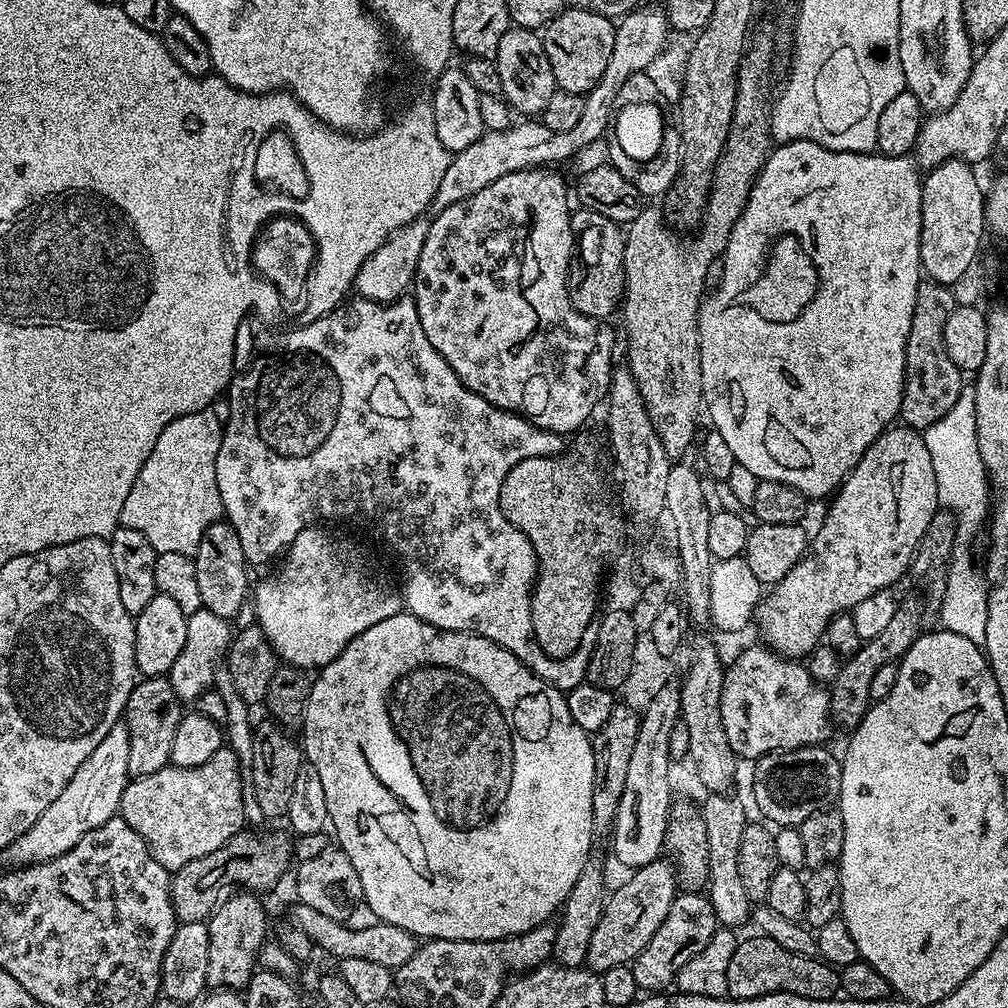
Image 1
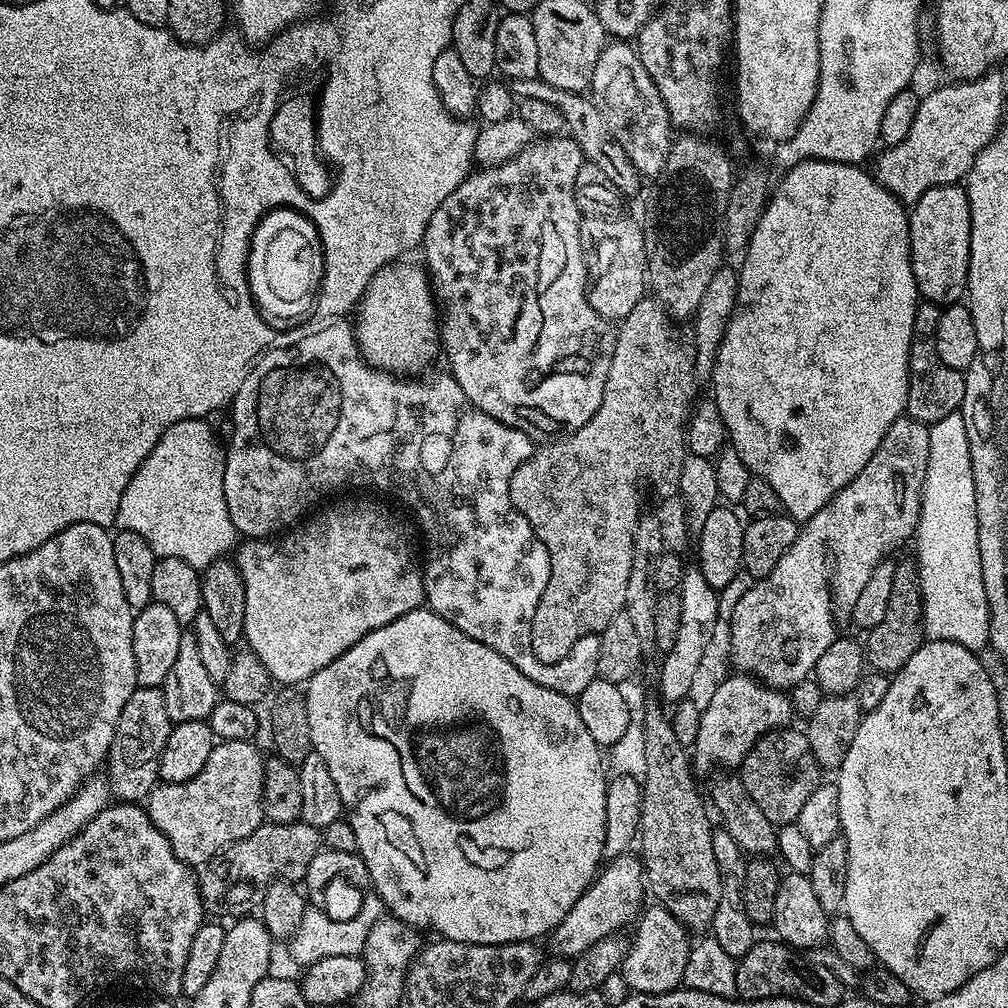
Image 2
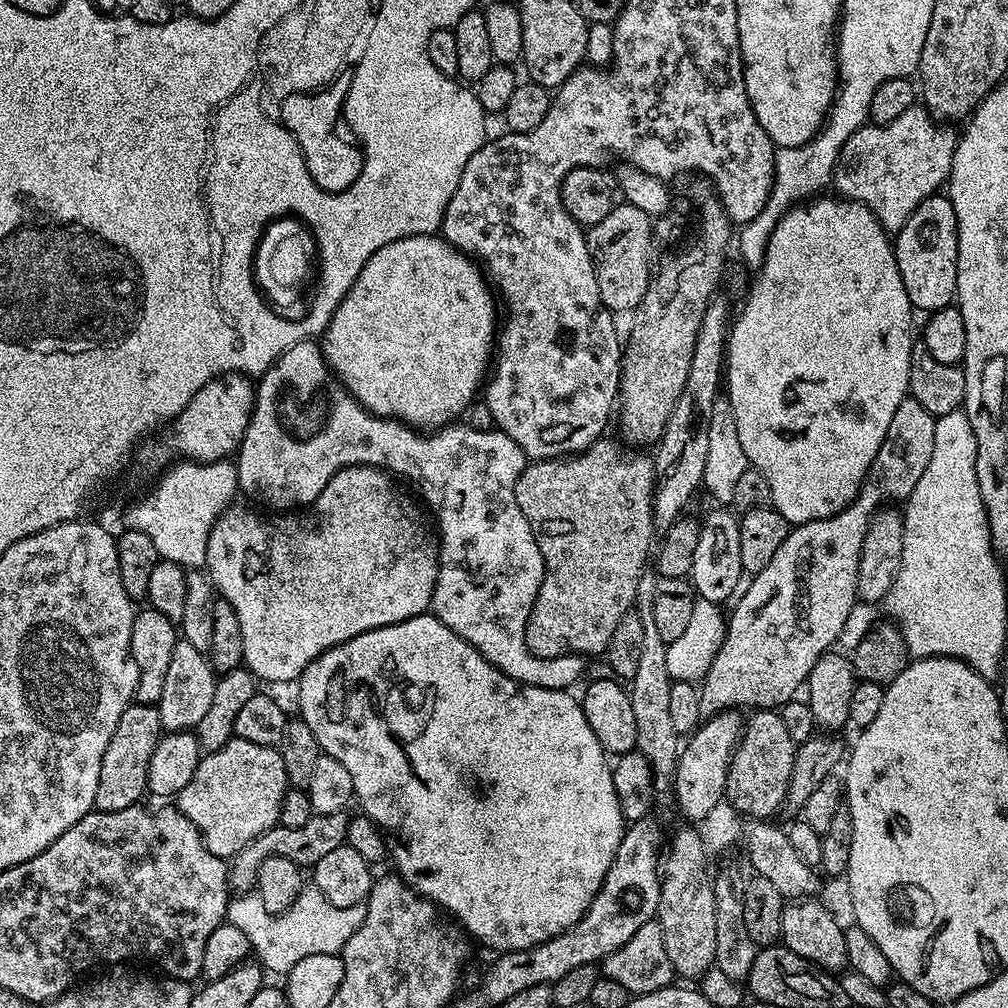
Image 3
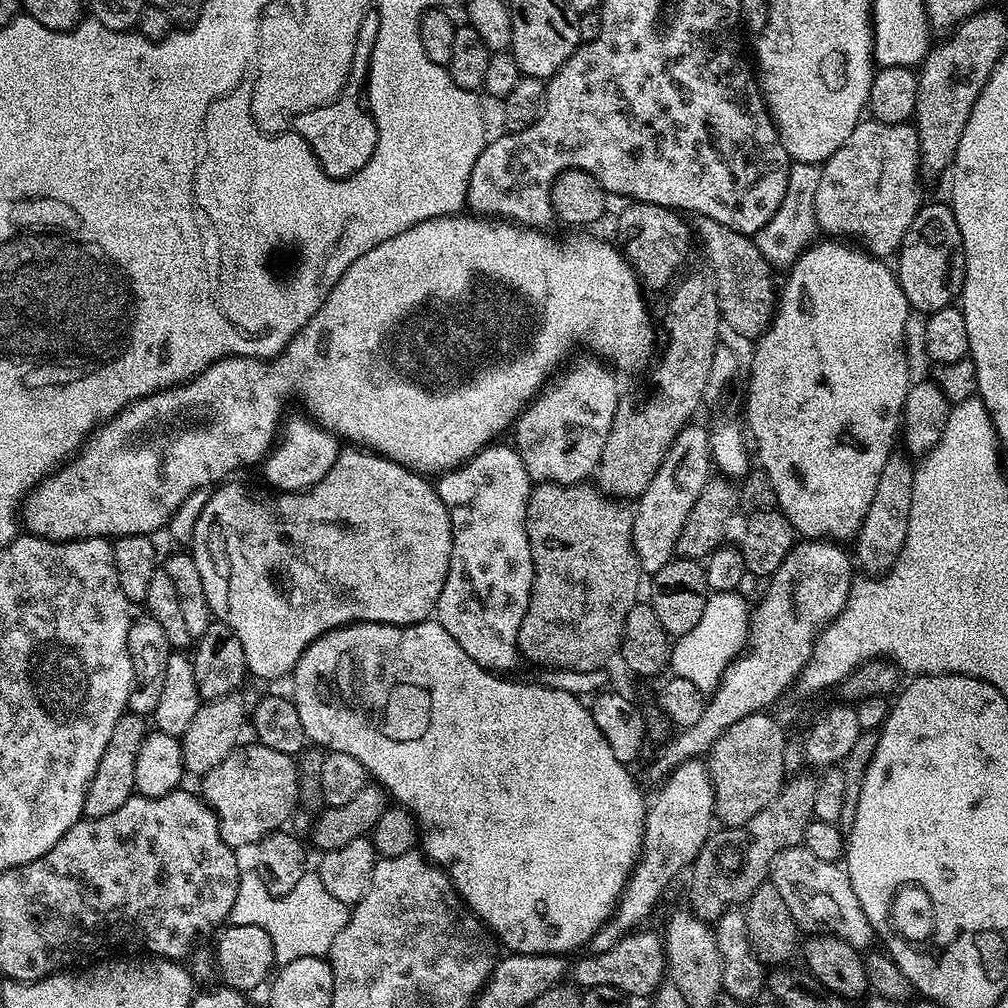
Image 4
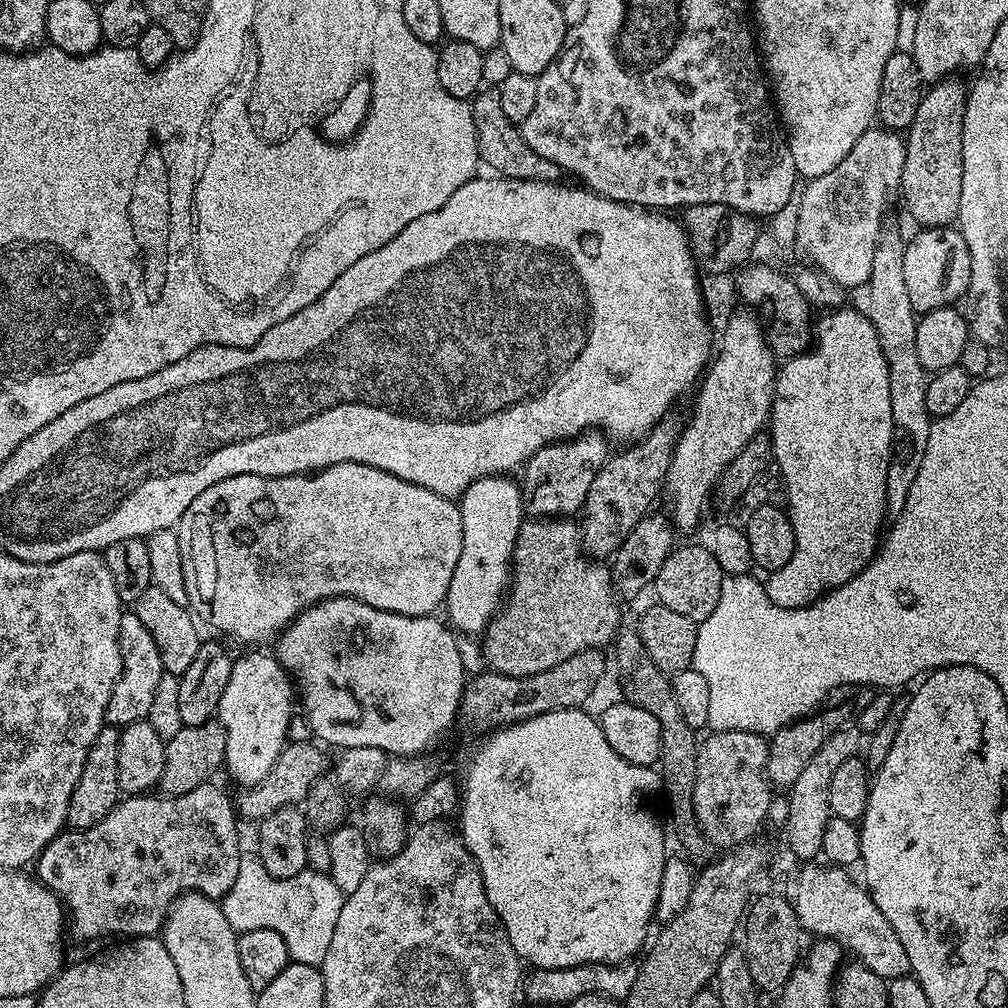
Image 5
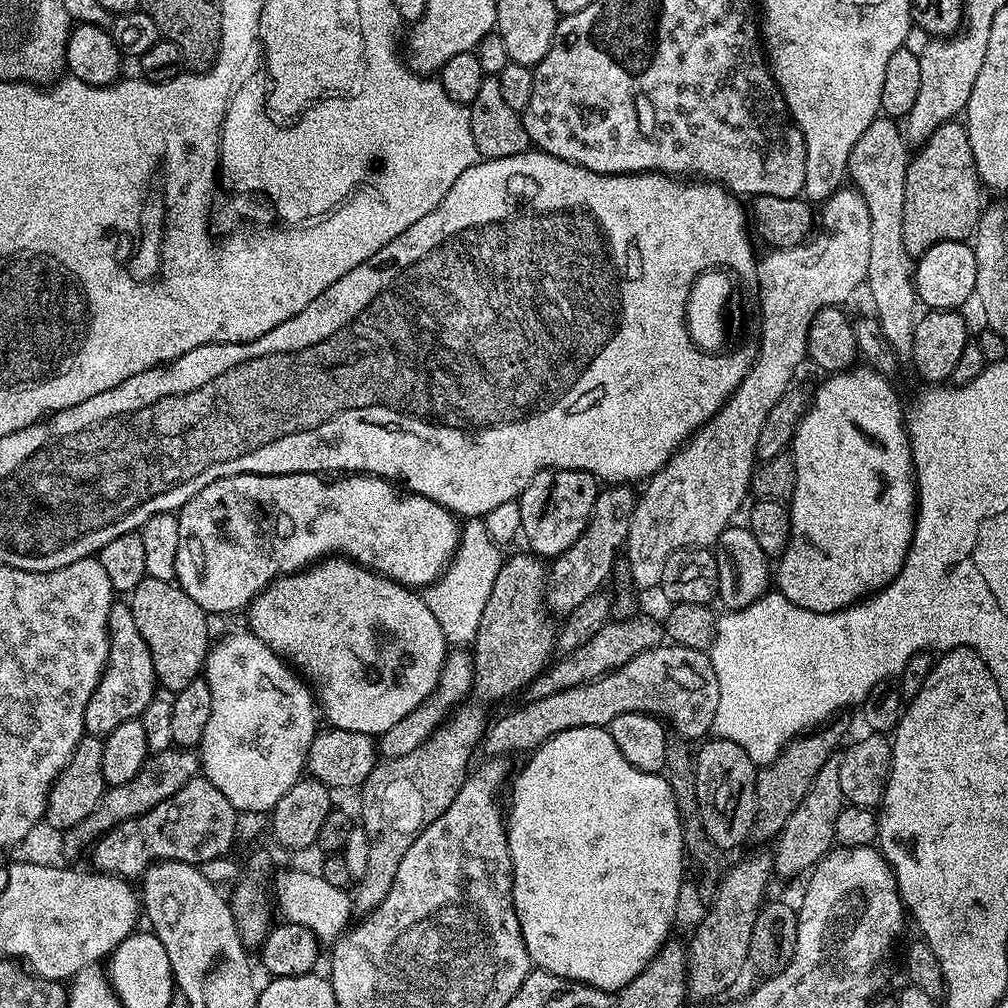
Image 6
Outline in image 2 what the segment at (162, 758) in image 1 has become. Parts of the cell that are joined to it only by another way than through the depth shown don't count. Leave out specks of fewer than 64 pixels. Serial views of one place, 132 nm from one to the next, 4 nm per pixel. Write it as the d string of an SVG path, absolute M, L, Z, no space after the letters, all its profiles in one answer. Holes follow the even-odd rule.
M163 687L137 688L126 698L122 714L114 730L112 745L106 757L106 779L109 793L120 802L140 802L156 787L160 775L160 755L172 729L170 714L166 714Z

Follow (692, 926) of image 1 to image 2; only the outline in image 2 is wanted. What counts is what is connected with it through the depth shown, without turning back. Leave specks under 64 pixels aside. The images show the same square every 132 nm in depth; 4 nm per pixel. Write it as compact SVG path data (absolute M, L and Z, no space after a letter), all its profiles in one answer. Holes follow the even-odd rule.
M656 902L653 908L643 909L635 928L636 934L631 935L628 953L619 970L626 978L629 989L633 993L641 992L653 996L673 992L681 987L690 949L689 933L684 925L678 918L674 918L674 914L670 914L663 903Z

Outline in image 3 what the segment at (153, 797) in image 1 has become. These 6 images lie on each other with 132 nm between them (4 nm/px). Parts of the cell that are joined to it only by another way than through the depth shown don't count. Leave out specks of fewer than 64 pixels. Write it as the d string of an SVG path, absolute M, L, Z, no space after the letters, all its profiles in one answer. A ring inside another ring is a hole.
M233 738L218 750L201 755L198 770L194 770L194 778L190 778L186 786L182 786L174 804L183 816L194 822L210 854L231 858L240 853L250 842L254 842L254 838L266 834L279 825L282 798L287 794L289 787L286 766L276 748L258 746L258 742Z

